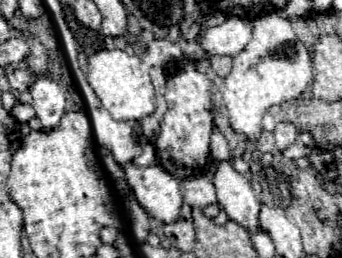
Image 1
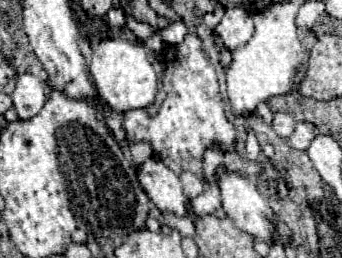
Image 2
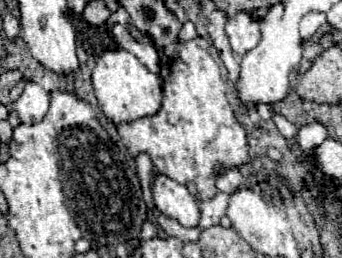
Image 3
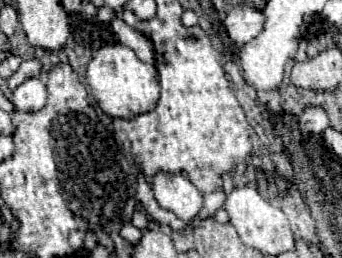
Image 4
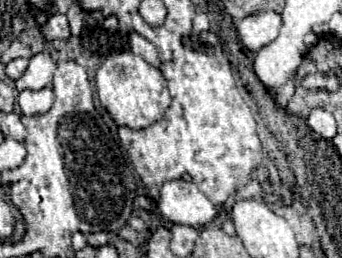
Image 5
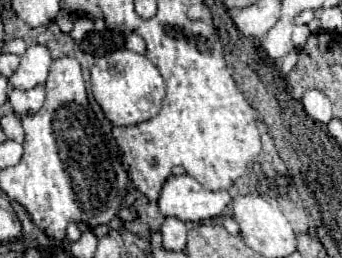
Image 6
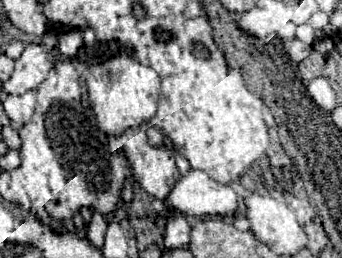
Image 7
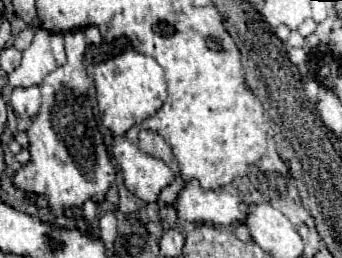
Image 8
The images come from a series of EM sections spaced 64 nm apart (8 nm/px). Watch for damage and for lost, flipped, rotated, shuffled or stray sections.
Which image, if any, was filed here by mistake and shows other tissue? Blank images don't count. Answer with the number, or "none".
none

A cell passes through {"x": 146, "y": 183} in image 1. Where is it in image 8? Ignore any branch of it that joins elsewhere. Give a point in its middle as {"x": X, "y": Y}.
{"x": 219, "y": 208}

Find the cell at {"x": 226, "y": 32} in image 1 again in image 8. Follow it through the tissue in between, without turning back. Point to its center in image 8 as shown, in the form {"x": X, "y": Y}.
{"x": 290, "y": 9}

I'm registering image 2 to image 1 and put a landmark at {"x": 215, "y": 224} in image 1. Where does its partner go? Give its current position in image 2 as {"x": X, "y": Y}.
{"x": 213, "y": 216}

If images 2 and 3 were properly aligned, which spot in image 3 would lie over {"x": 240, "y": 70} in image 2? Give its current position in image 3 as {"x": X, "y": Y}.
{"x": 243, "y": 78}

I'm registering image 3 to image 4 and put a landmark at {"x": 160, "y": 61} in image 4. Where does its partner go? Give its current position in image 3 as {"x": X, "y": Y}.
{"x": 163, "y": 69}

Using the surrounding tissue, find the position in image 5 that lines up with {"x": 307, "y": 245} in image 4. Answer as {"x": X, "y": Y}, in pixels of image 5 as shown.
{"x": 310, "y": 254}

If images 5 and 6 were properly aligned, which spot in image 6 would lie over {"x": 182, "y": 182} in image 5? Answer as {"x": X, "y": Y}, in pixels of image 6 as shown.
{"x": 177, "y": 176}

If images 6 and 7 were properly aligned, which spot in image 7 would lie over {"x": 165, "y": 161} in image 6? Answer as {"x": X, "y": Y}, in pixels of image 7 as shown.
{"x": 171, "y": 155}

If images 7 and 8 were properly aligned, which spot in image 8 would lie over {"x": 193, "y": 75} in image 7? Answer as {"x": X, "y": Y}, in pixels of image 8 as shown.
{"x": 199, "y": 69}

